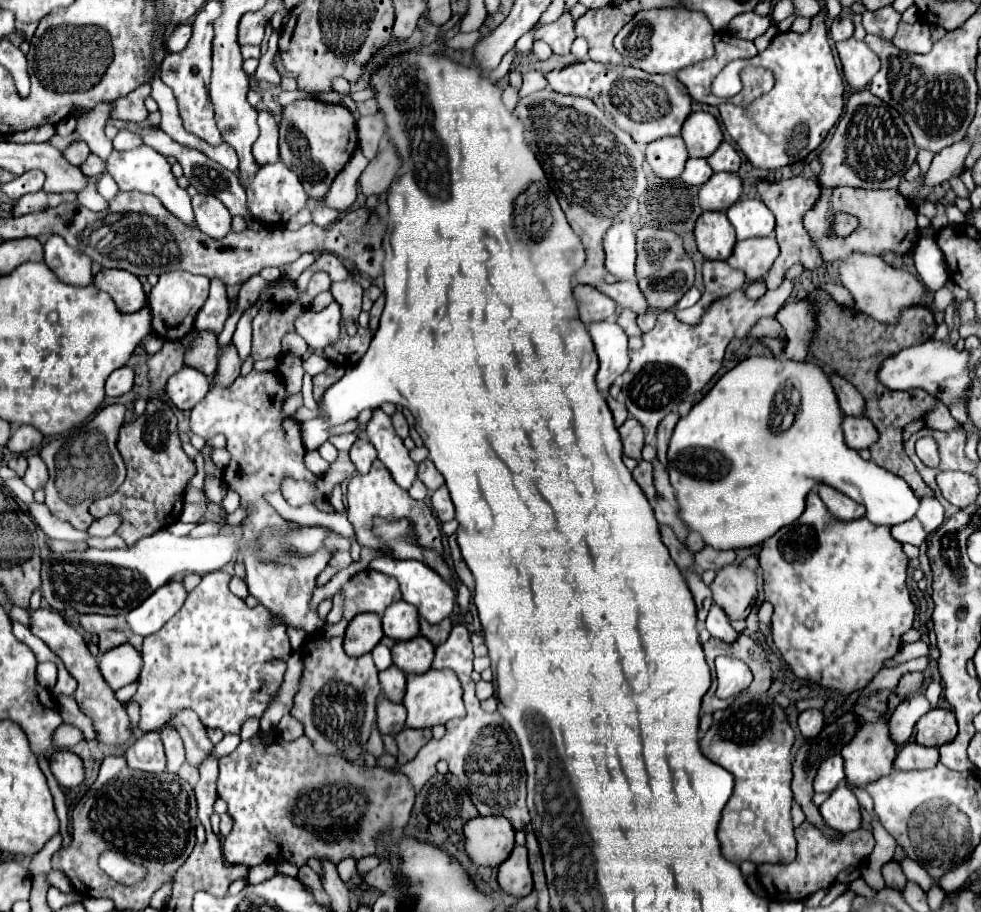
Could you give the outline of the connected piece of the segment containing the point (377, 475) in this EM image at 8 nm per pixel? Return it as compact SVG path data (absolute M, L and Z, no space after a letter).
M378 459L372 463L372 469L364 475L356 473L350 477L348 481L348 493L346 493L346 501L348 501L348 521L352 523L354 531L356 531L356 539L362 547L372 547L378 551L384 551L384 545L376 539L376 535L372 533L372 517L384 517L384 519L400 519L400 517L408 517L412 519L412 523L416 525L416 537L420 541L422 547L434 549L442 555L442 543L440 543L440 525L436 521L436 517L432 515L430 507L424 501L416 501L408 495L408 491L400 489L394 481L392 475L388 473L388 469L384 467L384 463L380 463Z

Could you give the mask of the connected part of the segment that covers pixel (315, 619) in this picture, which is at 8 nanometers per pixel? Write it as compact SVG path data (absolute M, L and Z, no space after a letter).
M338 533L330 535L326 539L326 547L310 557L280 557L276 563L260 563L256 553L250 547L244 547L248 591L260 605L264 605L268 611L280 615L290 627L304 629L308 635L320 633L324 623L320 621L318 611L310 607L312 591L316 587L316 577L320 575L320 571L326 567L326 563L330 561L330 557L336 551L348 551L348 549L350 549L350 541Z

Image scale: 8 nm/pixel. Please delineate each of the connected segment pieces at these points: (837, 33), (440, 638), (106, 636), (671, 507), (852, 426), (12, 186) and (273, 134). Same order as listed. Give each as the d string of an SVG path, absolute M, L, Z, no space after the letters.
M844 15L844 17L836 17L832 21L832 27L830 27L830 37L834 41L846 41L850 39L854 33L854 21L850 15Z
M420 619L420 633L422 633L426 639L430 639L434 645L444 643L444 641L448 639L448 635L450 635L450 629L452 629L450 619L444 619L444 621L436 623L436 625L428 623L426 619Z
M108 631L108 633L102 633L102 635L98 637L98 647L100 647L100 651L108 651L108 649L118 647L118 645L122 645L122 643L126 643L126 633L124 633L124 631Z
M656 461L654 463L654 487L658 493L658 503L656 503L656 519L660 525L670 525L676 533L676 537L684 543L684 537L688 535L688 529L684 527L684 523L678 519L678 507L676 507L676 499L674 499L674 489L670 487L668 481L668 473L666 467Z
M848 415L842 421L842 429L844 429L844 437L846 437L848 447L852 447L852 449L868 449L878 439L876 427L866 417Z
M34 169L34 171L28 171L28 173L16 177L16 179L10 181L10 183L2 185L2 191L4 191L10 199L16 201L16 199L20 199L20 197L26 195L26 193L36 193L36 191L40 191L42 185L44 185L44 173Z
M260 111L258 127L260 127L260 137L252 147L254 159L258 165L276 163L278 161L278 123L268 111Z

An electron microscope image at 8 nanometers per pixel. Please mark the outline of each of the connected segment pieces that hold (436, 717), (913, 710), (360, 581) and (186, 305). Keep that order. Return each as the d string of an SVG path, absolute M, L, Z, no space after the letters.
M430 669L422 675L410 673L408 675L408 689L404 697L404 707L408 709L408 719L406 727L412 729L424 729L424 727L434 727L434 725L444 725L448 719L454 717L464 717L464 703L462 703L462 687L454 671L450 669Z
M914 693L910 697L904 697L890 717L890 735L894 743L904 745L910 739L918 719L926 715L928 709L932 709L932 705L924 693Z
M364 569L350 577L340 591L344 597L346 621L352 621L358 613L382 615L390 603L402 599L396 579L372 569Z
M170 271L170 273L160 275L158 283L152 287L150 297L148 297L150 311L154 315L152 319L154 331L162 335L164 339L182 339L186 333L190 333L194 327L192 323L194 323L196 313L208 299L208 285L210 285L208 277L194 275L188 271Z

